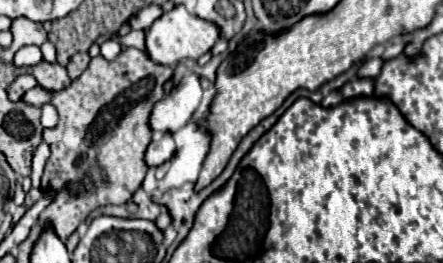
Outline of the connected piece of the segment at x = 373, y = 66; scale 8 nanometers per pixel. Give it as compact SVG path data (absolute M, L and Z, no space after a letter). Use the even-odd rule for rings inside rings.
M372 58L372 60L368 60L362 68L360 68L360 72L358 72L358 76L366 76L366 78L376 78L378 74L380 74L380 70L382 70L382 66L384 66L384 62L386 60L382 60L382 58Z

